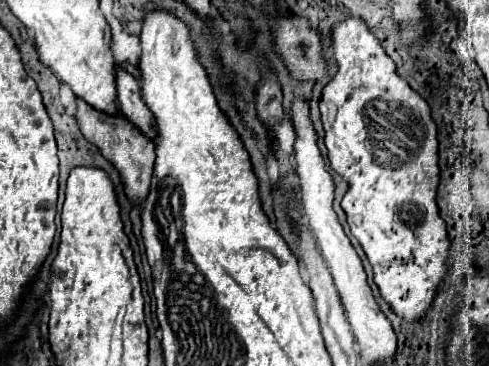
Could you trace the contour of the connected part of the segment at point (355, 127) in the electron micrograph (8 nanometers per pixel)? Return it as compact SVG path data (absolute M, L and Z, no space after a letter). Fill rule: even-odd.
M346 17L332 27L332 55L338 63L338 73L326 83L320 99L322 123L326 129L326 147L330 167L340 173L348 183L348 191L342 199L342 209L348 215L352 235L360 241L372 269L374 283L380 289L382 299L392 311L408 323L420 321L430 311L438 289L448 275L450 239L446 223L436 209L436 189L440 183L438 169L438 137L436 123L430 117L430 107L416 93L408 81L398 73L396 63L384 51L380 39L360 17ZM364 115L374 115L374 153L368 149L368 131Z

